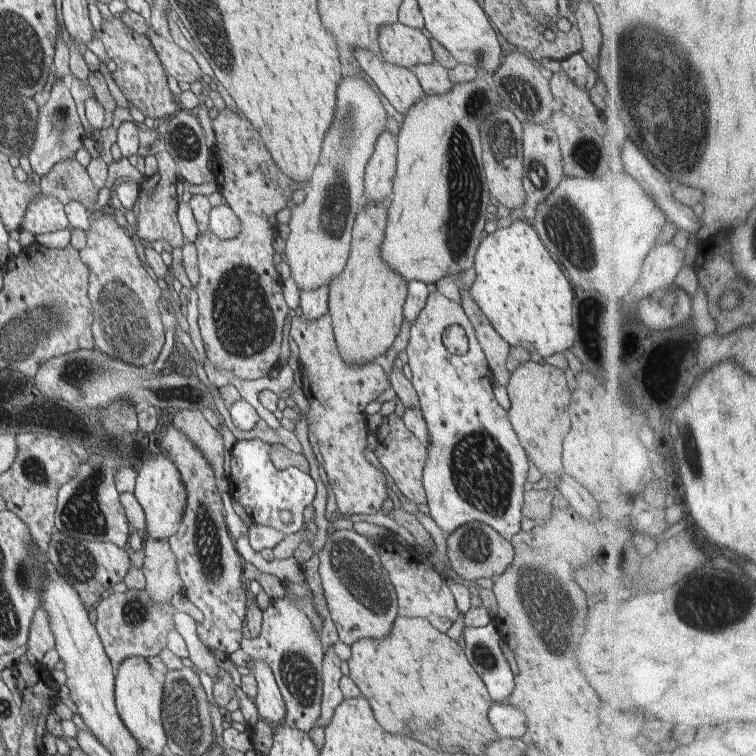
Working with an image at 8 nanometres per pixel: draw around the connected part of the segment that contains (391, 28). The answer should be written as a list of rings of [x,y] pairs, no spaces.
[[[400,22],[386,24],[378,32],[381,55],[386,62],[411,69],[417,64],[432,64],[434,54],[430,40],[422,30]]]

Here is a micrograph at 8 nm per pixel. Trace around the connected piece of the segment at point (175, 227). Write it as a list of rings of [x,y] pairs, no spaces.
[[[167,150],[155,155],[158,162],[158,170],[152,177],[148,177],[139,187],[138,196],[138,226],[136,232],[142,242],[156,242],[166,240],[172,249],[181,249],[184,245],[183,232],[178,222],[176,209],[178,208],[178,196],[176,194],[177,166]]]

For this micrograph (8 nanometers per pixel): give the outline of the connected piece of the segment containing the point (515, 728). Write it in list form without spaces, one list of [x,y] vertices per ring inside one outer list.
[[[509,698],[502,702],[493,703],[488,710],[488,720],[492,724],[496,734],[502,739],[521,739],[526,733],[526,720],[524,712],[514,707],[509,702]]]

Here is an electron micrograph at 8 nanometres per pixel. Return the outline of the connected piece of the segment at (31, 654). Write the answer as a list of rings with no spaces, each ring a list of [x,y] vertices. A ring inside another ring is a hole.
[[[39,607],[34,612],[27,640],[28,649],[26,651],[26,658],[28,660],[34,658],[34,661],[39,663],[44,654],[54,648],[54,636],[52,636],[48,620],[50,618],[48,618],[48,612],[44,608]]]

